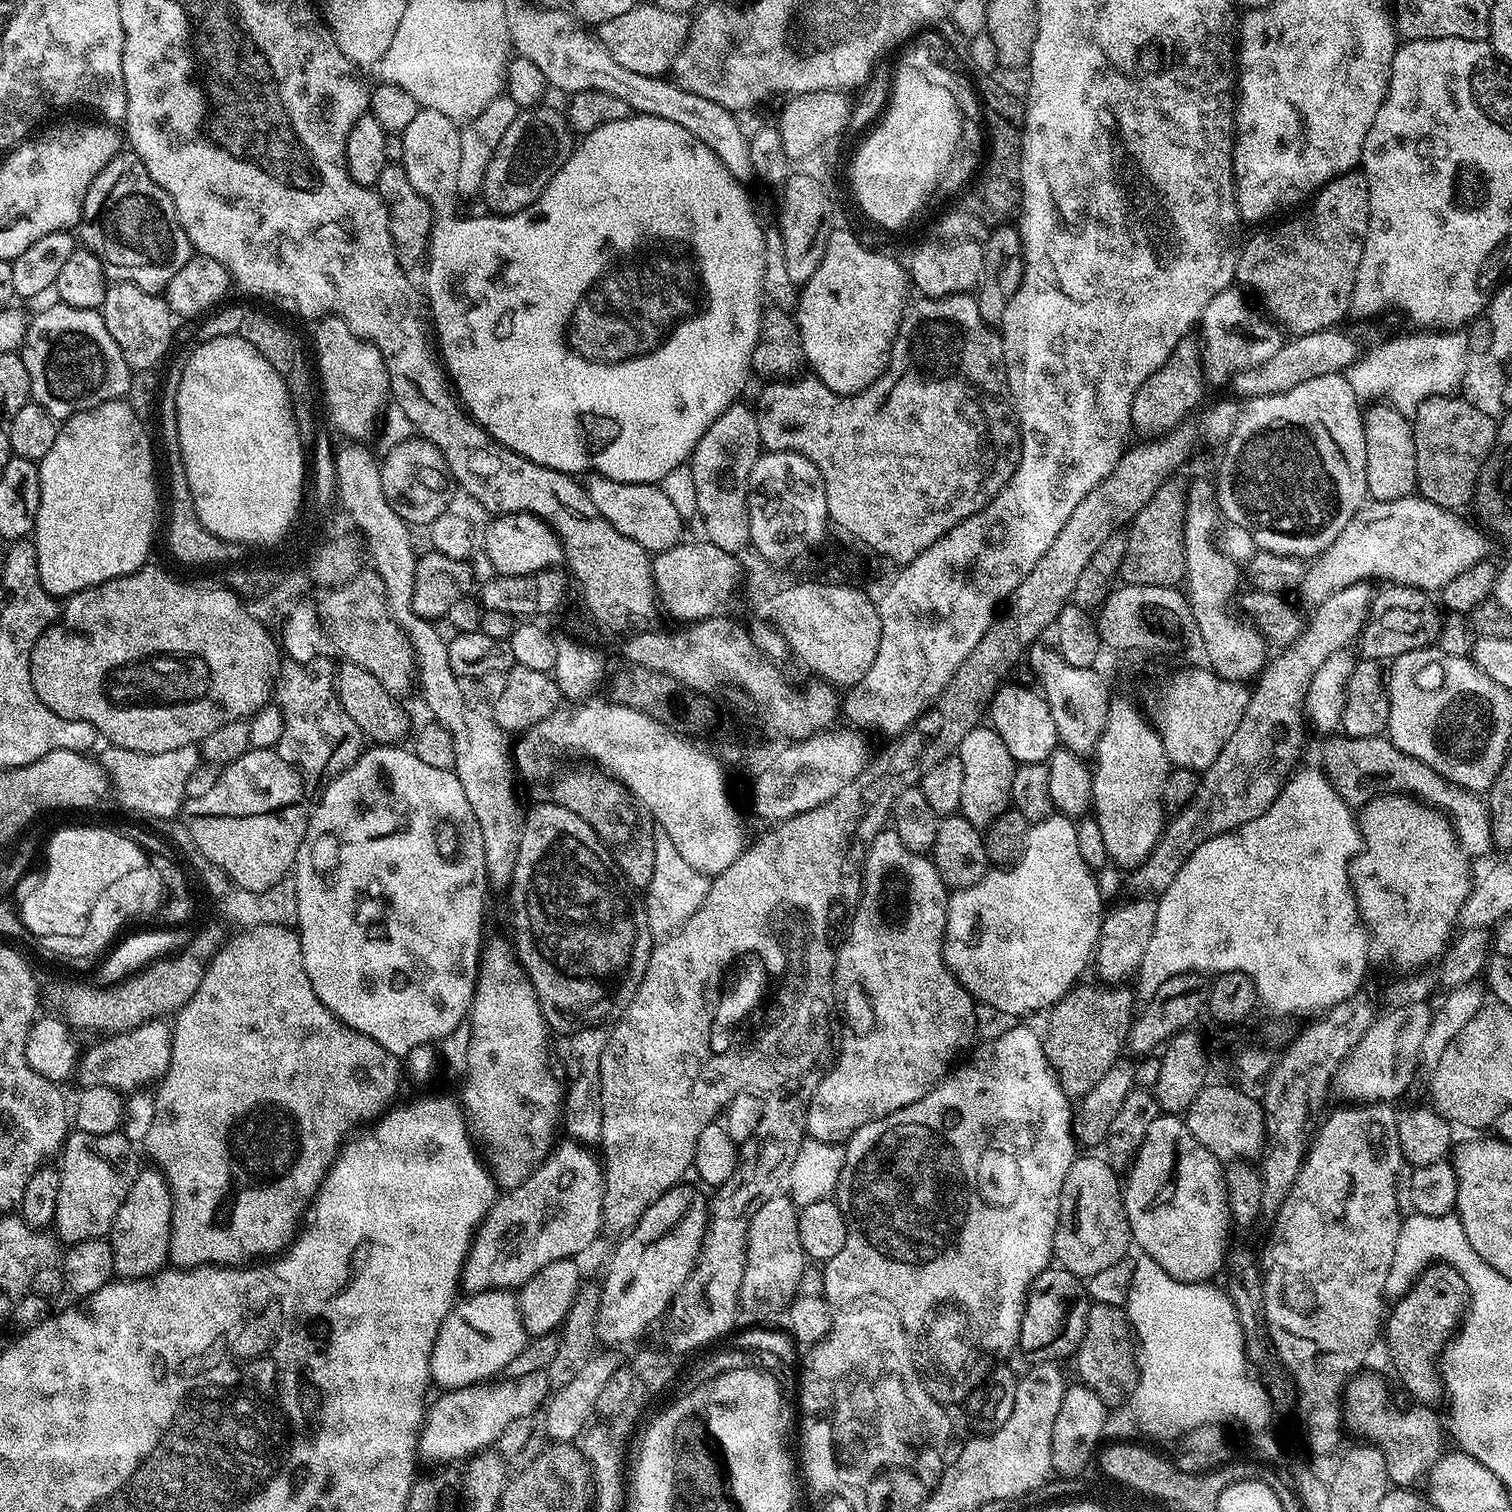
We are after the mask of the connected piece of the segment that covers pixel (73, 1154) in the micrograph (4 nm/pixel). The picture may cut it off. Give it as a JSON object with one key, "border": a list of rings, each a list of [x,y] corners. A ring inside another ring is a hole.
{"border":[[[76,1130],[65,1140],[58,1163],[60,1185],[54,1221],[55,1235],[60,1235],[65,1245],[98,1240],[111,1233],[114,1218],[122,1202],[126,1202],[126,1194],[130,1186],[134,1186],[142,1167],[141,1161],[136,1161],[136,1152],[132,1148],[135,1148],[133,1141],[120,1130],[110,1134]]]}

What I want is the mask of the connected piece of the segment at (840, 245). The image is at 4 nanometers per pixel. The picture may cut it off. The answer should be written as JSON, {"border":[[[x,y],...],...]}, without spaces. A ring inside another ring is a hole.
{"border":[[[840,226],[833,227],[826,242],[826,254],[818,270],[799,289],[794,319],[800,330],[800,345],[804,351],[807,367],[830,390],[839,396],[855,396],[866,390],[884,372],[892,343],[904,313],[910,303],[910,273],[903,263],[899,264],[884,252],[867,248],[852,232]]]}

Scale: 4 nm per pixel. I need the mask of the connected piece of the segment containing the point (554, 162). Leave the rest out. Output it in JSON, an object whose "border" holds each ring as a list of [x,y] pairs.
{"border":[[[544,107],[517,111],[514,122],[510,122],[506,134],[502,134],[502,142],[498,142],[490,158],[490,166],[486,166],[482,197],[493,213],[520,212],[535,204],[556,171],[566,166],[572,157],[574,133],[565,113]]]}

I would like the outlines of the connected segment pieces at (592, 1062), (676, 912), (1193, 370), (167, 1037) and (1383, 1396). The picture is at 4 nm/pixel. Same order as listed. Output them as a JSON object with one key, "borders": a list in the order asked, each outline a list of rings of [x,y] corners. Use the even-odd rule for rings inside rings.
{"borders":[[[[584,1026],[577,1029],[571,1035],[570,1052],[568,1062],[570,1066],[570,1082],[566,1084],[562,1098],[562,1128],[566,1130],[565,1135],[576,1143],[585,1146],[597,1145],[600,1141],[602,1126],[602,1098],[601,1098],[601,1058],[602,1050],[605,1048],[607,1031],[601,1027]]],[[[662,830],[654,836],[654,868],[646,891],[643,893],[642,908],[646,913],[648,928],[652,931],[653,941],[659,942],[671,936],[702,906],[708,893],[709,877],[702,875],[674,850],[674,842]]],[[[1181,339],[1166,358],[1166,362],[1134,394],[1132,403],[1131,427],[1144,434],[1163,434],[1172,431],[1185,419],[1184,414],[1191,410],[1200,400],[1205,388],[1204,367],[1202,361],[1202,344],[1199,339]]],[[[163,1019],[151,1020],[148,1024],[131,1028],[129,1032],[118,1032],[101,1040],[104,1041],[94,1045],[85,1056],[83,1053],[79,1061],[78,1076],[80,1072],[84,1088],[101,1084],[130,1094],[146,1086],[146,1083],[155,1085],[168,1073],[172,1058],[172,1033]]],[[[1369,1370],[1351,1377],[1342,1389],[1342,1424],[1345,1429],[1357,1432],[1360,1438],[1371,1442],[1384,1455],[1390,1469],[1390,1480],[1395,1487],[1411,1489],[1427,1477],[1434,1462],[1442,1455],[1446,1432],[1440,1429],[1440,1420],[1428,1406],[1395,1408],[1388,1397],[1388,1384]]]]}

